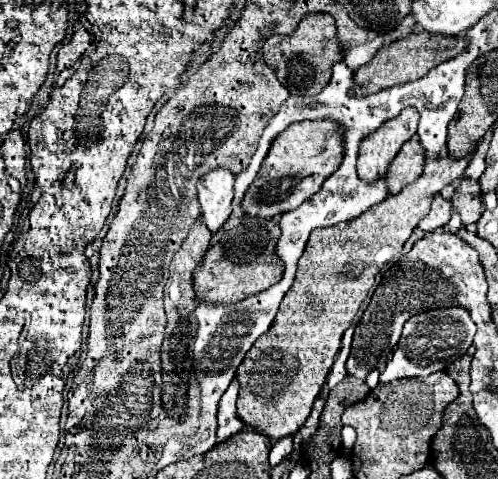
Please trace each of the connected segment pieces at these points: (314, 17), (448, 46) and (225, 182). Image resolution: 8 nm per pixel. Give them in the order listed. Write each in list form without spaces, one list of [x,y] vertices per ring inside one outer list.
[[[325,12],[305,14],[297,30],[289,36],[271,34],[263,44],[265,64],[277,74],[279,82],[291,92],[301,96],[317,94],[329,82],[329,66],[341,58],[341,48],[335,36],[335,20]]]
[[[413,32],[389,46],[383,46],[381,50],[377,50],[377,54],[373,56],[371,62],[367,62],[365,66],[359,66],[353,74],[355,84],[363,90],[365,94],[373,94],[397,84],[405,84],[411,80],[417,80],[421,76],[425,76],[433,66],[439,66],[441,62],[457,56],[463,48],[467,46],[467,42],[463,38],[437,38],[435,34],[425,34],[425,32]]]
[[[213,168],[197,182],[201,214],[211,232],[217,232],[231,214],[233,174],[227,168]]]

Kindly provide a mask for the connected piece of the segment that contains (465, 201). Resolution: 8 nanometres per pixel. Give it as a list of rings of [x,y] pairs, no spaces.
[[[463,178],[451,198],[451,204],[459,212],[463,224],[475,224],[477,218],[481,218],[481,196],[477,180]]]

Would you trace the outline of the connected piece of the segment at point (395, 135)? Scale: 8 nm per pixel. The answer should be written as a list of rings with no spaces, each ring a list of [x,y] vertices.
[[[407,106],[405,110],[401,110],[399,116],[387,120],[375,132],[365,136],[359,144],[359,176],[367,182],[383,178],[393,154],[397,154],[397,150],[417,132],[417,122],[417,108]]]

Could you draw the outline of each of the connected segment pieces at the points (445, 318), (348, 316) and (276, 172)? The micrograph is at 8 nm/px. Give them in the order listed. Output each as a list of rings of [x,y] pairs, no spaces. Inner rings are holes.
[[[437,308],[411,316],[403,326],[397,350],[387,360],[385,370],[381,372],[381,382],[393,382],[399,378],[425,378],[433,372],[447,370],[451,362],[455,362],[457,358],[461,358],[461,354],[467,352],[473,342],[475,330],[477,328],[465,308]],[[425,332],[431,334],[425,336]]]
[[[477,146],[463,158],[451,158],[449,154],[425,158],[423,174],[399,194],[387,196],[349,222],[313,230],[297,262],[295,282],[283,296],[271,328],[257,338],[237,370],[241,382],[237,416],[247,426],[277,442],[293,436],[305,424],[333,366],[341,336],[359,312],[377,272],[403,248],[413,228],[425,218],[433,194],[463,176],[475,150]]]
[[[317,120],[317,122],[299,122],[283,130],[269,148],[261,170],[255,182],[245,192],[241,208],[247,216],[259,220],[277,218],[293,208],[297,208],[309,194],[315,194],[321,188],[321,182],[337,170],[341,164],[341,130],[333,126],[333,122]]]

